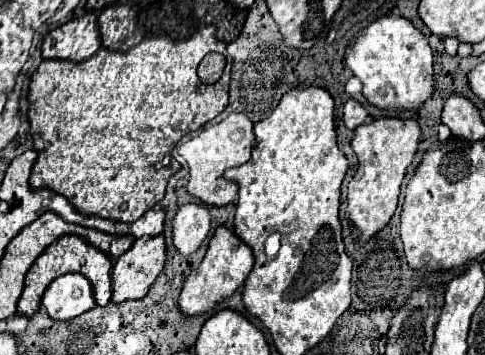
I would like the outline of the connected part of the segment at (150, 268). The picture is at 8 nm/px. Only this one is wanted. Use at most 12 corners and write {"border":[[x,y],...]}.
{"border":[[164,233],[112,267],[112,301],[142,299],[166,265]]}

